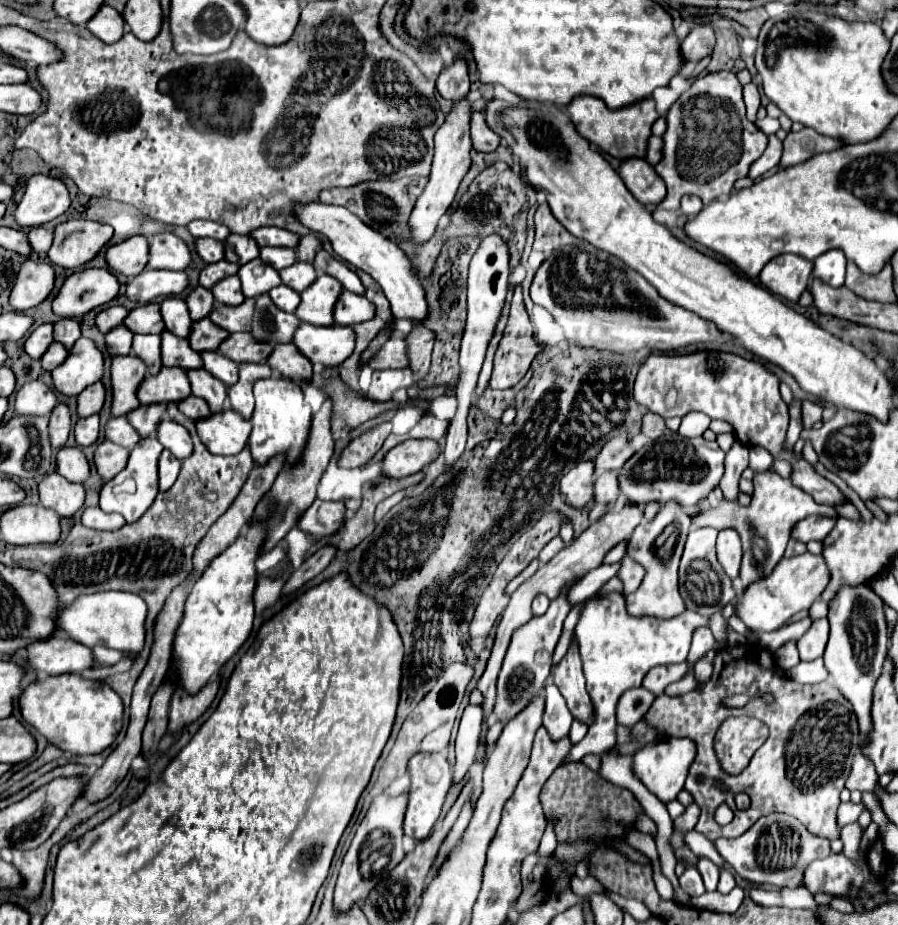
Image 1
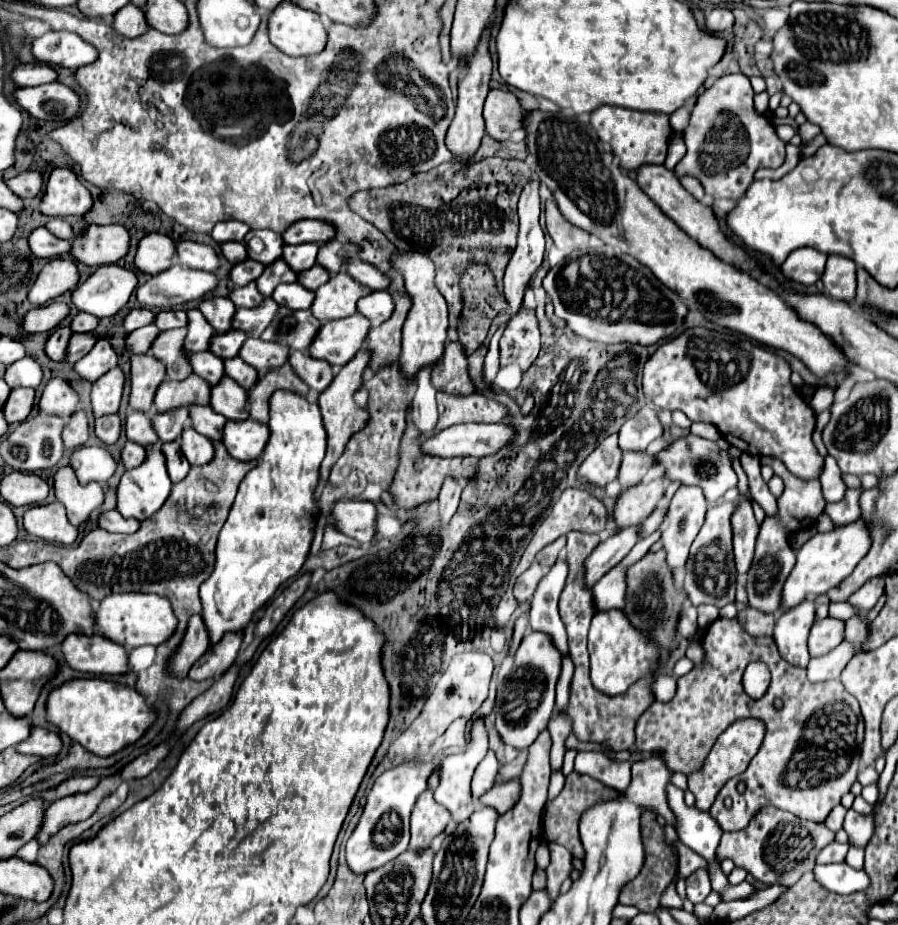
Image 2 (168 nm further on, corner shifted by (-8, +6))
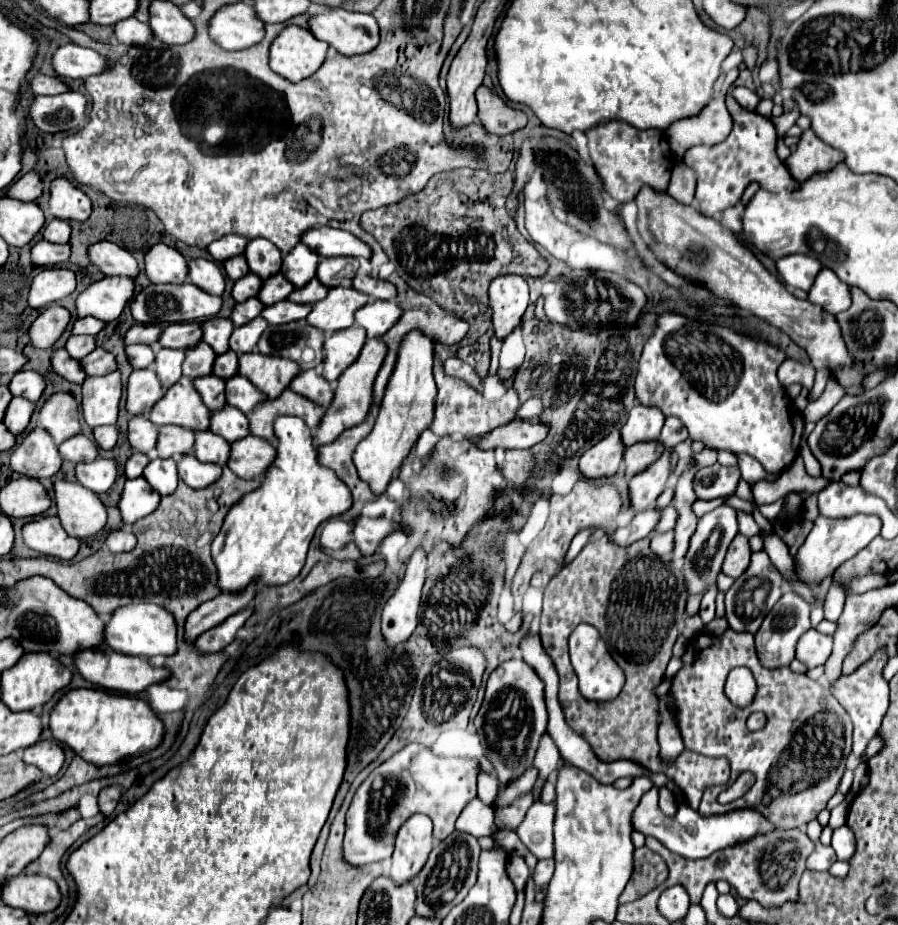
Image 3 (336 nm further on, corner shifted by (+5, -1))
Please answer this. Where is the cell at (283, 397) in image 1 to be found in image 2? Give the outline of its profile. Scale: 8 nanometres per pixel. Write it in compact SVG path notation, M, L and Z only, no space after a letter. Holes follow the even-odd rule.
M275 392L269 400L271 420L269 420L269 442L263 450L259 466L253 468L241 482L235 504L229 512L229 518L219 534L217 542L217 562L209 580L201 584L201 602L203 602L203 620L209 630L211 642L219 642L225 632L243 630L253 612L257 612L275 590L289 578L297 576L301 566L307 560L313 530L319 518L319 506L315 502L315 490L319 482L319 466L325 458L325 428L317 404L307 402L303 396L293 392Z

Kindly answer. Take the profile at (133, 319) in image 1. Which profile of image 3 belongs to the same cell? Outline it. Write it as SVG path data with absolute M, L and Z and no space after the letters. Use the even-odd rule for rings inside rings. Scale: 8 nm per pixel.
M180 323L180 325L168 325L158 339L160 347L172 347L172 349L186 349L190 345L196 345L200 341L200 325L198 323Z

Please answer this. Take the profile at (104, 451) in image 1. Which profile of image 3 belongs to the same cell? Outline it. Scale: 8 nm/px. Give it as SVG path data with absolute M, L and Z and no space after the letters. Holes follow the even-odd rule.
M132 453L126 461L126 477L128 479L134 479L134 477L140 477L142 471L144 471L144 465L148 465L148 455L144 453Z

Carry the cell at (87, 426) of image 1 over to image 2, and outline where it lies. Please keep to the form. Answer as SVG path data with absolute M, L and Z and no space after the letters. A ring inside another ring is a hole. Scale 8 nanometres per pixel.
M117 414L97 418L95 420L95 434L105 444L115 444L119 440L119 436L121 436L121 418Z

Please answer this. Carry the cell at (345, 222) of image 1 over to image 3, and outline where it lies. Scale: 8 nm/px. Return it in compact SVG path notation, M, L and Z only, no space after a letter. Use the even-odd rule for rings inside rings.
M412 329L410 333L406 333L400 341L398 359L388 379L384 399L378 407L376 425L354 453L354 465L360 477L368 481L368 485L374 489L374 493L386 491L386 485L394 469L402 465L418 435L424 429L428 429L432 421L432 409L434 409L434 397L436 397L432 365L434 365L434 345L430 337L426 337L420 329Z

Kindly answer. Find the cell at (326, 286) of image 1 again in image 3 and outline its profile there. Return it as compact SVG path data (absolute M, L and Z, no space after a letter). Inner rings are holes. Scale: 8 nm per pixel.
M330 287L328 295L312 303L312 311L306 321L326 333L346 329L354 323L356 309L368 303L368 295L352 287Z

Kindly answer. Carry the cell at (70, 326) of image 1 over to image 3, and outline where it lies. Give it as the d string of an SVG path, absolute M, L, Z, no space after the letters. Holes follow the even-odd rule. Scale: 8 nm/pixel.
M84 317L74 323L72 335L96 335L104 325L106 325L104 321L96 321L94 317Z

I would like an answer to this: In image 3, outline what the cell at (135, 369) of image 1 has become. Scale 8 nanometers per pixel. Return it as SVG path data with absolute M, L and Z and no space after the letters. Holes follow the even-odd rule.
M152 367L132 371L128 377L126 391L128 391L128 397L126 397L128 415L148 413L148 409L152 409L152 405L164 395L162 385Z

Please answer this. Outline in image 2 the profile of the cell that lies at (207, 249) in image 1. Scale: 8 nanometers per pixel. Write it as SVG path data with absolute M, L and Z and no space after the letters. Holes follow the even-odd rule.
M227 242L221 246L223 250L223 256L231 262L231 264L237 264L237 262L243 262L247 258L247 248L245 244L241 242Z

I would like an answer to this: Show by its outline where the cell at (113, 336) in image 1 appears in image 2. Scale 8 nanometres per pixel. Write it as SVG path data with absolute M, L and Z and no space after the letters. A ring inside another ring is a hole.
M155 324L135 330L133 334L127 336L127 352L129 354L147 354L151 344L155 342L157 334L159 334L159 330Z

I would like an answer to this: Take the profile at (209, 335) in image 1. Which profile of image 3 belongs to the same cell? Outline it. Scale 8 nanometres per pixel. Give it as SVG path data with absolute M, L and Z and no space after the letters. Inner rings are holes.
M228 349L226 353L222 353L222 355L216 357L212 373L218 375L218 377L222 377L222 379L224 377L232 377L232 375L236 375L236 365L238 365L238 355L232 349Z

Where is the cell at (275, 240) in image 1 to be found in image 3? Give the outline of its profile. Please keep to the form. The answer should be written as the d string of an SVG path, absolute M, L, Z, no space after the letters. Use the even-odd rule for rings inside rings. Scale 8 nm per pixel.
M312 227L306 229L300 237L300 243L310 247L320 257L338 257L338 255L352 255L352 257L370 257L368 245L360 243L352 233L334 229L334 227Z

